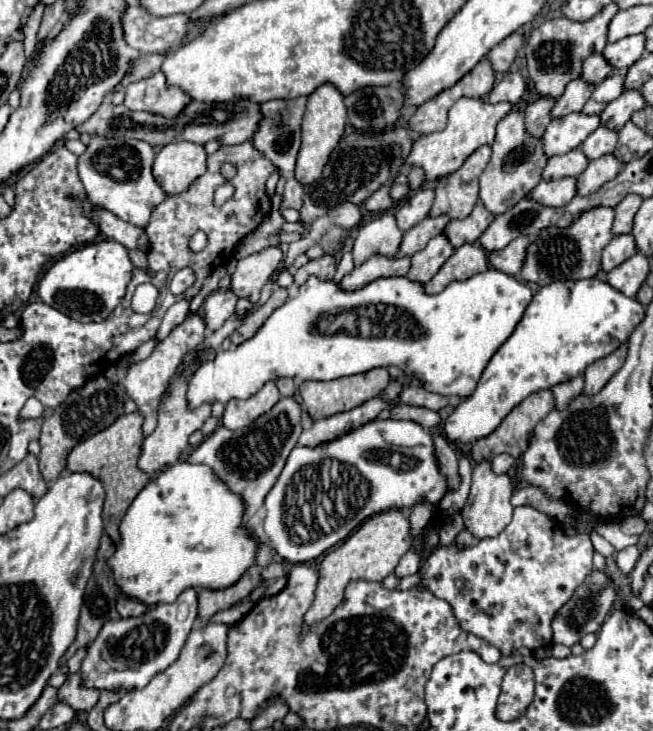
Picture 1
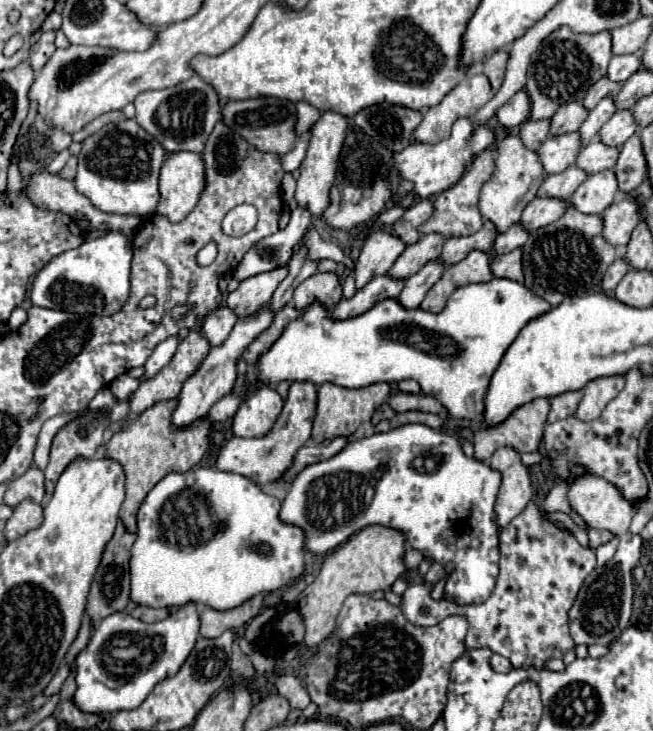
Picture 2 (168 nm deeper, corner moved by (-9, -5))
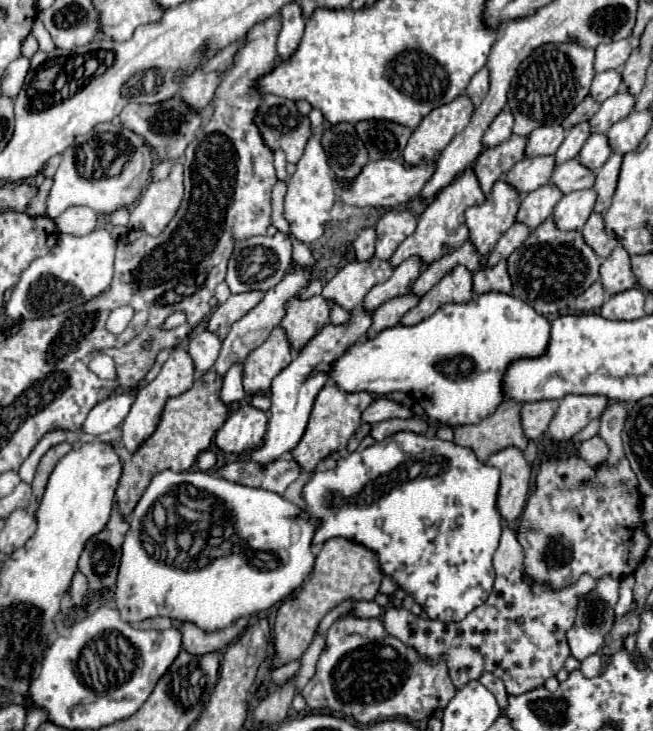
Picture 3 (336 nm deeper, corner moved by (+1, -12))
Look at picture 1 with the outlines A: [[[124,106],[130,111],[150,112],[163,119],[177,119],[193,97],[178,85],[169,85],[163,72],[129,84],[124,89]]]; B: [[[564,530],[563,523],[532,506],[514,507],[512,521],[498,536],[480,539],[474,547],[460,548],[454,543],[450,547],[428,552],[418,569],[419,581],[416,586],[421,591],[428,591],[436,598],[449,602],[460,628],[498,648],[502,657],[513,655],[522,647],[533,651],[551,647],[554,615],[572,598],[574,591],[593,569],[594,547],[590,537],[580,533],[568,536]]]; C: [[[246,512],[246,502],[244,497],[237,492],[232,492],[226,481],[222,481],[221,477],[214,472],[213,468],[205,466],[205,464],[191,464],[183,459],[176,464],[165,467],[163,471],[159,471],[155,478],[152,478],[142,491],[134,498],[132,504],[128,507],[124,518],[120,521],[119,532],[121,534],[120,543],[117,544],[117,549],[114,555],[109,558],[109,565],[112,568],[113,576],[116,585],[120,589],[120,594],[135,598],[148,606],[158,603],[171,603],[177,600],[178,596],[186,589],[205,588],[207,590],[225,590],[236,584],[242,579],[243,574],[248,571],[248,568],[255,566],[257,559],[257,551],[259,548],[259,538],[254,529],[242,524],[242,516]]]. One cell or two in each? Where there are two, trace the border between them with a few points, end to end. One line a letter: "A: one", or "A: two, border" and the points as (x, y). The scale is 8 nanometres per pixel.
A: one
B: one
C: one

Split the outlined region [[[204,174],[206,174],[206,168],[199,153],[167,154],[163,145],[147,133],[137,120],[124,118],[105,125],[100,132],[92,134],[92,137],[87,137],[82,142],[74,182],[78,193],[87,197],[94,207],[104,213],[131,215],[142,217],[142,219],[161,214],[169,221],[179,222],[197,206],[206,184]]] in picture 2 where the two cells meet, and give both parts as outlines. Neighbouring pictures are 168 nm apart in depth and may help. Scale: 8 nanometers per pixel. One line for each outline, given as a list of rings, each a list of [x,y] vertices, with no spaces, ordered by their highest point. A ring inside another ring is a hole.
[[[134,118],[111,122],[82,142],[75,186],[100,211],[148,218],[160,201],[158,180],[167,152]]]
[[[176,152],[167,154],[166,159],[161,166],[158,186],[160,191],[160,201],[155,211],[156,215],[163,215],[172,222],[182,221],[195,209],[199,202],[200,194],[203,194],[206,180],[204,180],[206,168],[204,161],[199,153],[194,152]]]

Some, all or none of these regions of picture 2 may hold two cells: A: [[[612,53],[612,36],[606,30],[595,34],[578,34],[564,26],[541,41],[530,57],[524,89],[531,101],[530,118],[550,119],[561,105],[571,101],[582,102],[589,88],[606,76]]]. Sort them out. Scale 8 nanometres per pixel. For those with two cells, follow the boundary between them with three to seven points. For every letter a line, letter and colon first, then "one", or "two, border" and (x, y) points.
A: one

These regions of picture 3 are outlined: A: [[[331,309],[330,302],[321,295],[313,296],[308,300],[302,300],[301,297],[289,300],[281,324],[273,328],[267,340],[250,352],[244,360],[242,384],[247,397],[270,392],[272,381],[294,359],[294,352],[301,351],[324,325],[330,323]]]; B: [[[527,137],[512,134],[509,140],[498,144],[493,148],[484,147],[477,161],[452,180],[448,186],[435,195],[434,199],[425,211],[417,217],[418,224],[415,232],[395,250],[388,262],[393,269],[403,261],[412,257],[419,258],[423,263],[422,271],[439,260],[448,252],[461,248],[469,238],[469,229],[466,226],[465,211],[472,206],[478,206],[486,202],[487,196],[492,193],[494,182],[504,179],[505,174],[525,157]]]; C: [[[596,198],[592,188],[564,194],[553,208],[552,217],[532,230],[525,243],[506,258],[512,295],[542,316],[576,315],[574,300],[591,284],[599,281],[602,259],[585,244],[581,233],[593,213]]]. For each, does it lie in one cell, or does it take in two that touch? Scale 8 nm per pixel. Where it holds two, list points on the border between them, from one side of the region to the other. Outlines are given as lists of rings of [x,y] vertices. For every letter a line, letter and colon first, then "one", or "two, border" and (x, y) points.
A: two, border (279, 325), (284, 329), (289, 347), (293, 352)
B: two, border (471, 166), (478, 186), (486, 196)
C: two, border (552, 217), (552, 222), (558, 228), (562, 230), (578, 230), (580, 232)

